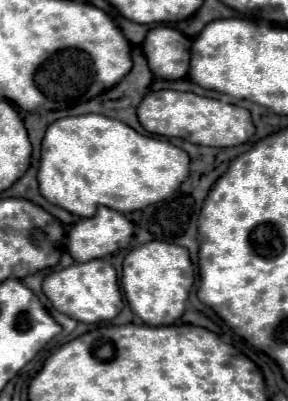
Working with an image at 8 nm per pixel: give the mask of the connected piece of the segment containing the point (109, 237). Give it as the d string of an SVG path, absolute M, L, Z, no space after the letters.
M98 207L90 219L78 219L68 231L68 253L74 261L84 263L88 259L100 259L128 247L134 225L110 207Z

